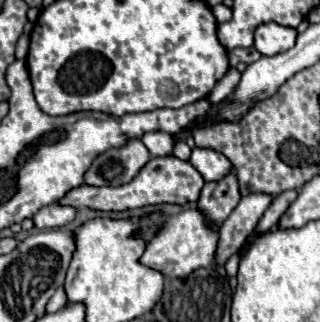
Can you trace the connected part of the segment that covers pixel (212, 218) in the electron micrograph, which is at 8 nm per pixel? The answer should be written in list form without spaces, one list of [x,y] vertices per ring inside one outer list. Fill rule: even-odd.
[[[230,172],[220,182],[206,182],[196,202],[196,208],[204,214],[206,228],[220,228],[220,224],[228,218],[228,214],[240,202],[236,172]]]

